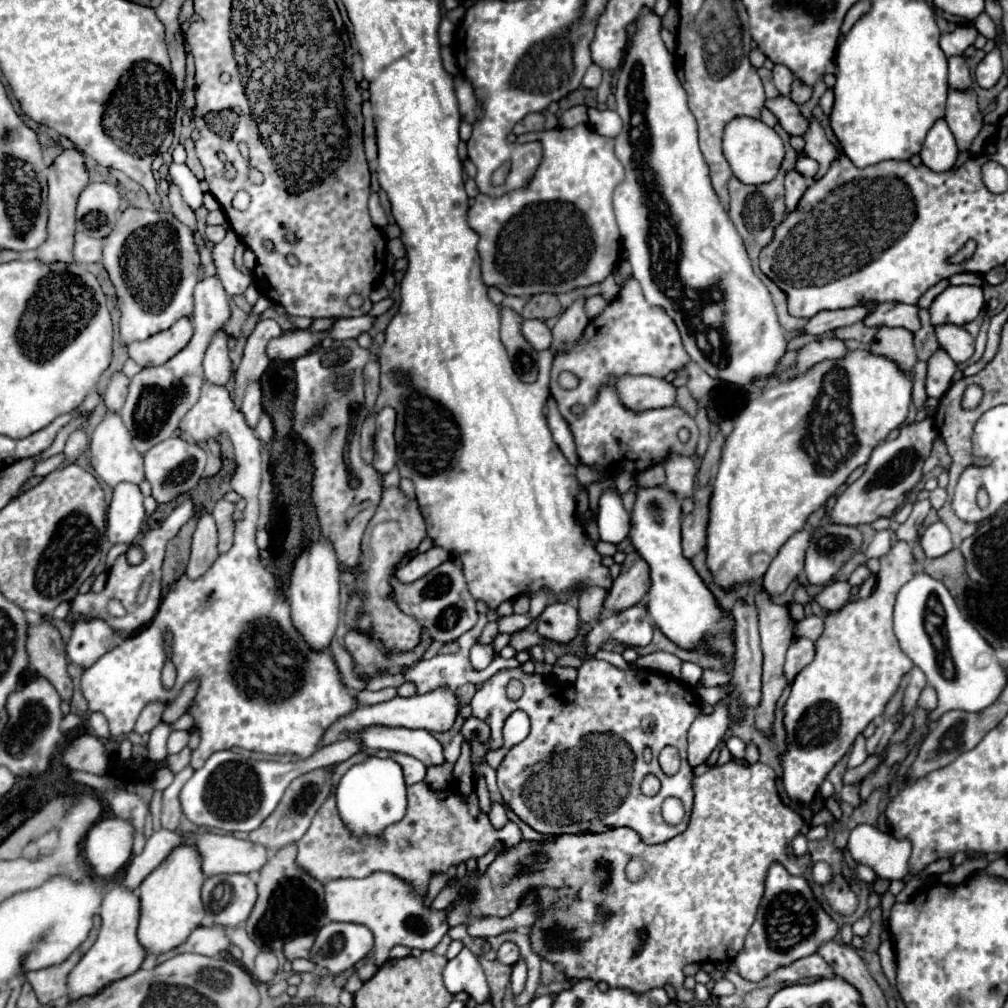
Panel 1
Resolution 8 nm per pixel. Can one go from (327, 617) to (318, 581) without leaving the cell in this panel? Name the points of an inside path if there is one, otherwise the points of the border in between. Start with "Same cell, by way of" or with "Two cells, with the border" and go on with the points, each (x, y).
Same cell, by way of (325, 599)

